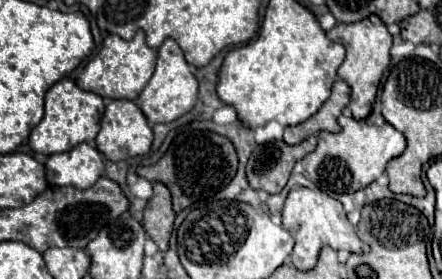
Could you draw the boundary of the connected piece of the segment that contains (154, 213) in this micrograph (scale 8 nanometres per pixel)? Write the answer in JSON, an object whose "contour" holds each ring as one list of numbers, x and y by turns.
{"contour":[[155,182,153,190,155,190,153,198,145,206,143,228,149,234,149,238,159,246,159,250,165,252,169,246,175,212,171,208,171,194,169,194,167,186,161,182]]}

